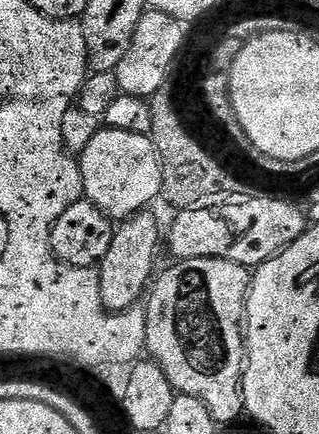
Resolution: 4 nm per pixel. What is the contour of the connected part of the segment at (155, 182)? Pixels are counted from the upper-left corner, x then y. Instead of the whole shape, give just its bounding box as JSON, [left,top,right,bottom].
[77,128,162,220]

